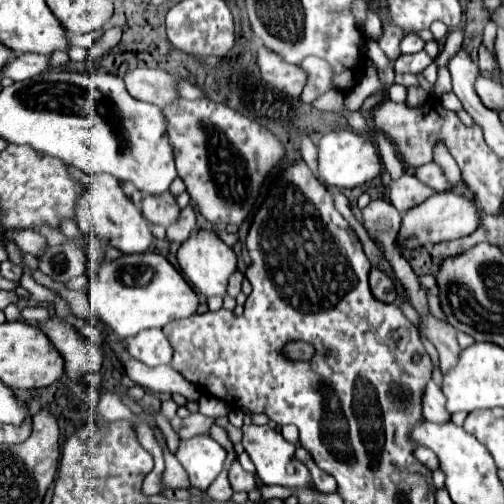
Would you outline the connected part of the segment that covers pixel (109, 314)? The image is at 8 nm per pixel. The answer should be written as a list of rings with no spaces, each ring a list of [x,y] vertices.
[[[156,252],[126,254],[114,262],[102,264],[90,286],[90,308],[120,336],[128,338],[146,328],[164,328],[172,320],[196,314],[198,294],[182,278],[182,274]]]

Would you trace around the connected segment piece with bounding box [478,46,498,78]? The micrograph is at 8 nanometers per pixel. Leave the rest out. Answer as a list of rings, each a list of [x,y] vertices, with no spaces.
[[[480,46],[480,50],[478,50],[478,66],[480,66],[482,74],[490,74],[490,76],[498,78],[498,74],[494,72],[494,60],[484,46]]]

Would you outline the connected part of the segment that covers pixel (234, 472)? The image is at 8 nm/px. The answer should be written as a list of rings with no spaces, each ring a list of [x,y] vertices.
[[[234,462],[230,472],[228,472],[228,480],[230,480],[230,486],[234,492],[250,492],[254,490],[254,484],[256,484],[256,478],[252,474],[248,474],[240,462]]]

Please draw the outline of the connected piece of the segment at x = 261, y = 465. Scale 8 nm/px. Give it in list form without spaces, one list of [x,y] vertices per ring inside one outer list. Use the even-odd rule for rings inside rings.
[[[244,424],[242,426],[244,438],[242,438],[242,446],[248,452],[248,456],[252,458],[254,466],[256,466],[256,474],[264,484],[282,484],[282,486],[310,486],[310,472],[308,468],[294,458],[294,444],[290,444],[288,440],[282,438],[282,434],[270,426],[256,426],[256,424]]]

